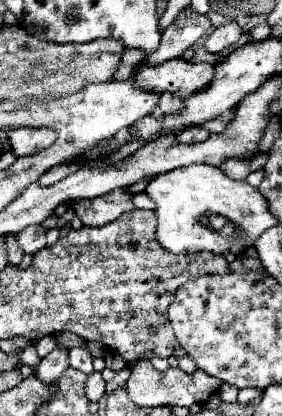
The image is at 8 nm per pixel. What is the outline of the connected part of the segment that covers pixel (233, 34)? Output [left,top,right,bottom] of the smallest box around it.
[205,22,243,52]

